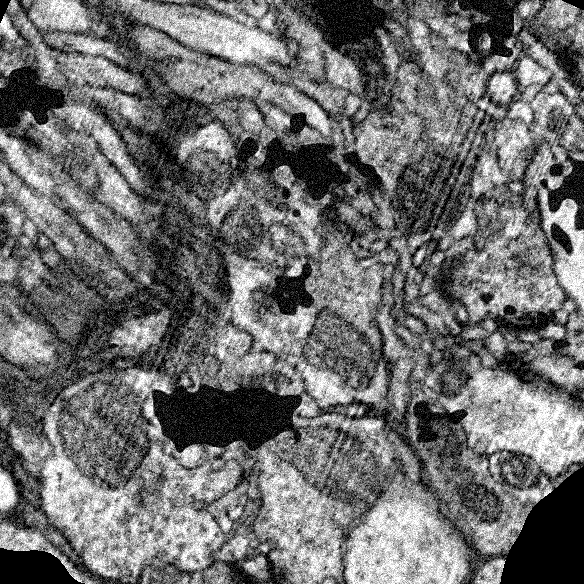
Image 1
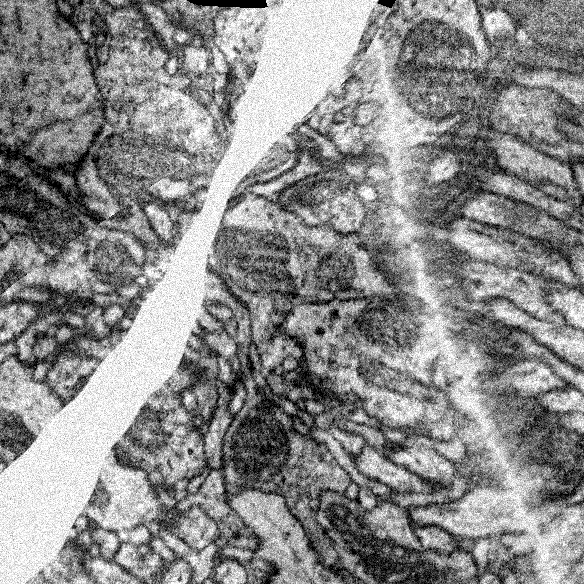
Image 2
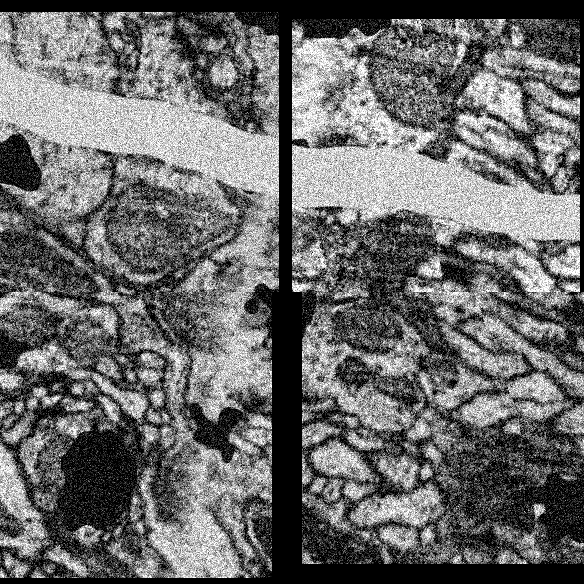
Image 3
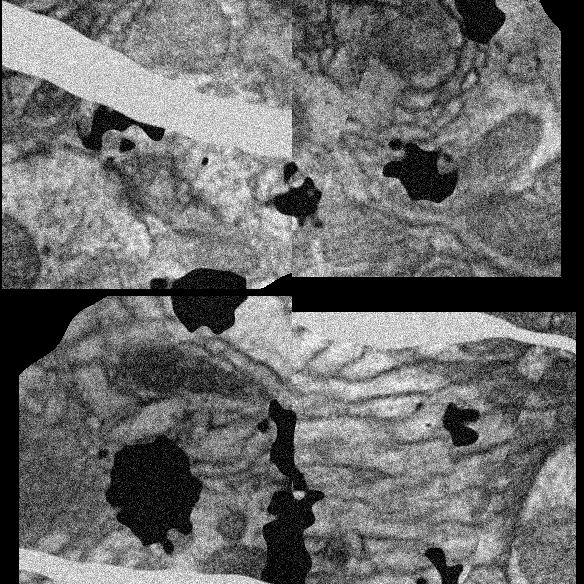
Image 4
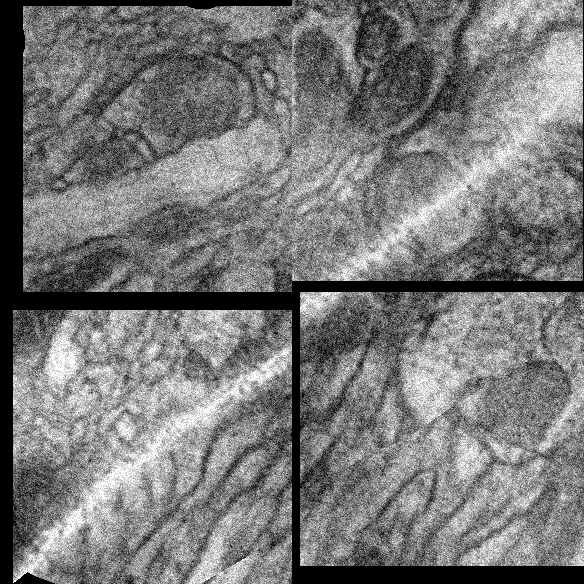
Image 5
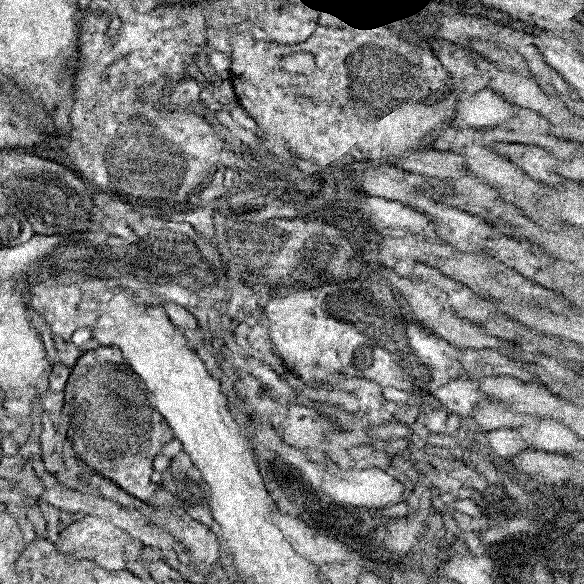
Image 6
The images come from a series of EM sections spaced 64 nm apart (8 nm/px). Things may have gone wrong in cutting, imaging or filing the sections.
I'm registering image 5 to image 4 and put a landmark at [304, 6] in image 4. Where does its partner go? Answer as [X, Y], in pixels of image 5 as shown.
[88, 136]

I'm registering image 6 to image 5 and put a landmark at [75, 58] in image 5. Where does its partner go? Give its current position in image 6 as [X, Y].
[88, 532]

